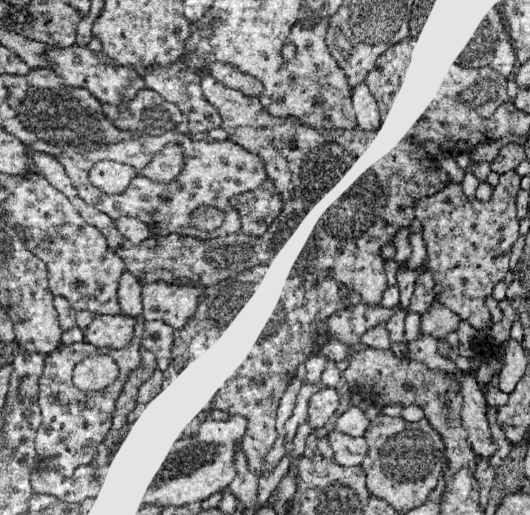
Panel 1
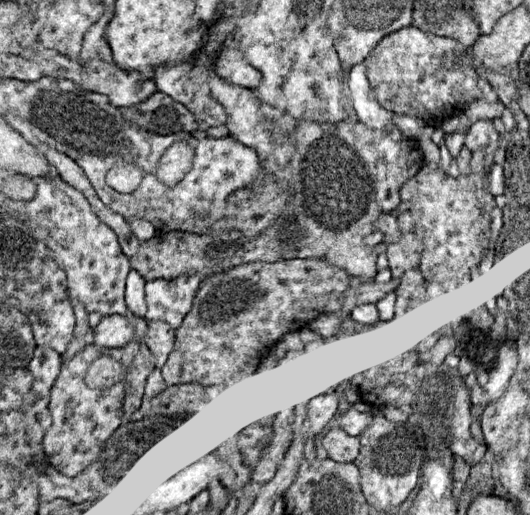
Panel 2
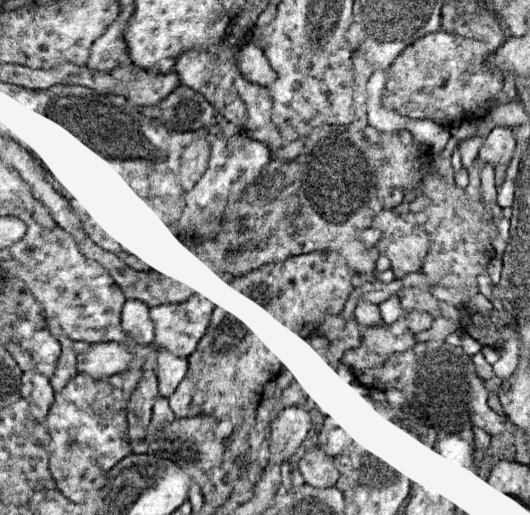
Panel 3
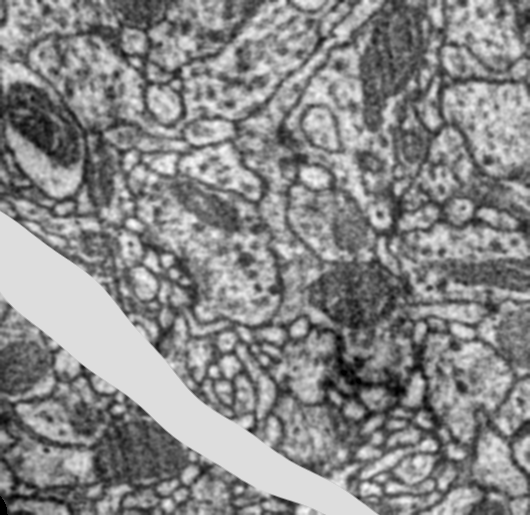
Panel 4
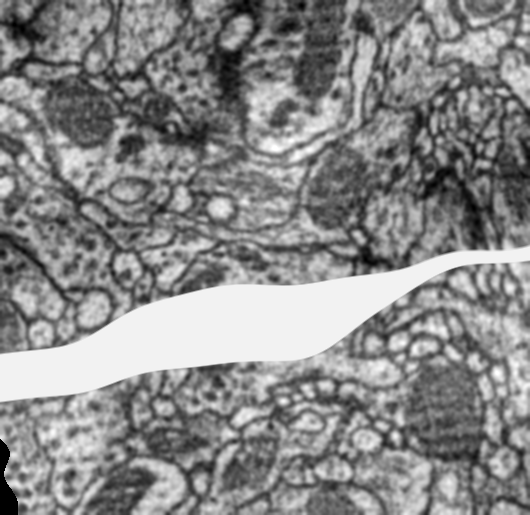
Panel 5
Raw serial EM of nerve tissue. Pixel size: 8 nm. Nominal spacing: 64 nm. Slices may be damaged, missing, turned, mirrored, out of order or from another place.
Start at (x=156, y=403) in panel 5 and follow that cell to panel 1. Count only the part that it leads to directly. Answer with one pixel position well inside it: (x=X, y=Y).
(x=152, y=387)

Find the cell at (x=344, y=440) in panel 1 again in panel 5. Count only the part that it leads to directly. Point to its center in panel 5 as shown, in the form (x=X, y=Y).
(x=330, y=468)

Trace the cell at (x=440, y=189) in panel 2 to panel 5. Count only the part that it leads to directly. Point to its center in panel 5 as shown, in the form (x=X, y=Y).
(x=449, y=215)

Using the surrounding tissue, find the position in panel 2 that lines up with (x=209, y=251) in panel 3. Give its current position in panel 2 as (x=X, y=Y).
(x=190, y=245)

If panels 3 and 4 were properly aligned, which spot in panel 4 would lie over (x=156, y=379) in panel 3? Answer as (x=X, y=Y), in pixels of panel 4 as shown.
(x=154, y=151)

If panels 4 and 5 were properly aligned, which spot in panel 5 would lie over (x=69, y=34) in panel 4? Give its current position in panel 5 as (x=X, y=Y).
(x=44, y=464)

